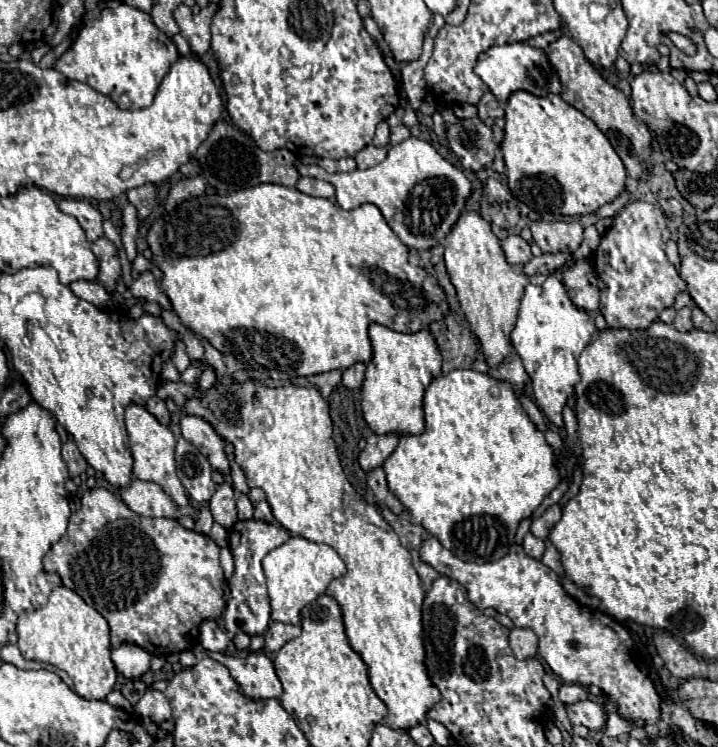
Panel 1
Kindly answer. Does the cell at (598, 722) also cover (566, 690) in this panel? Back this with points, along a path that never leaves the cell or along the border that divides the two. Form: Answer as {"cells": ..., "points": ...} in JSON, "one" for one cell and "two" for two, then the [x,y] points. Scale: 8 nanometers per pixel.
{"cells":"two","points":[[566,705],[576,704],[576,702],[581,702],[590,698]]}

